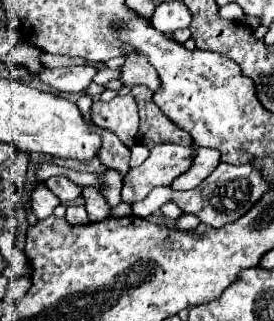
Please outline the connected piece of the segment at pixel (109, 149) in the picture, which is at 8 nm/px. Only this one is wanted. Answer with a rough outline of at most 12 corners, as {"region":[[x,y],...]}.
{"region":[[105,129],[101,163],[121,177],[129,171],[129,149]]}

